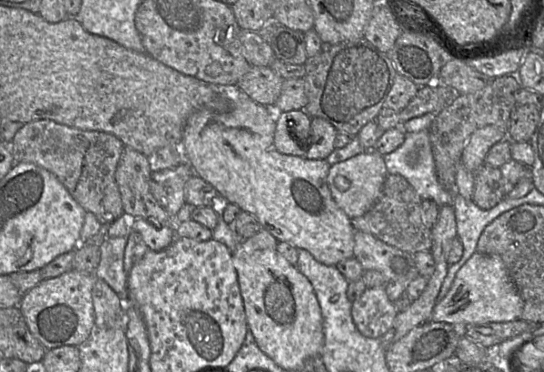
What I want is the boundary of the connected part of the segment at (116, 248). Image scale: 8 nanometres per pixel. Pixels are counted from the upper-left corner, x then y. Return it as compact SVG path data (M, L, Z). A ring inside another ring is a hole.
M107 237L100 245L100 262L94 272L120 296L126 296L127 291L123 263L126 244L127 237Z

